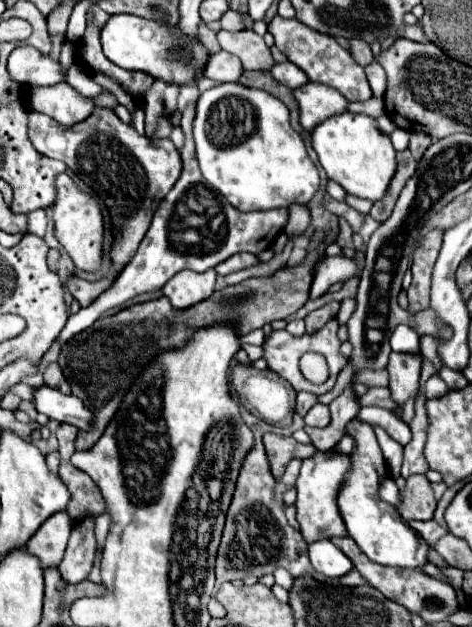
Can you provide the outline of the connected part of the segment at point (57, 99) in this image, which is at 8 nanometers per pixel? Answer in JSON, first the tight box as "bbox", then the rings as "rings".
{"bbox":[31,83,95,127],"rings":[[[69,83],[53,87],[35,87],[31,93],[31,107],[53,117],[57,123],[71,127],[91,115],[95,103],[75,91]]]}

